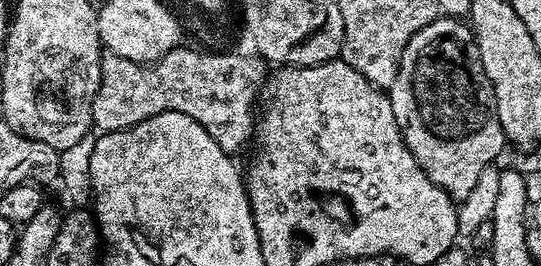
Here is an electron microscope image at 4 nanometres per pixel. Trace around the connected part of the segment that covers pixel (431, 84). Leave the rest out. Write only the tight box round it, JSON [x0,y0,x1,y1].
[387,17,507,203]

